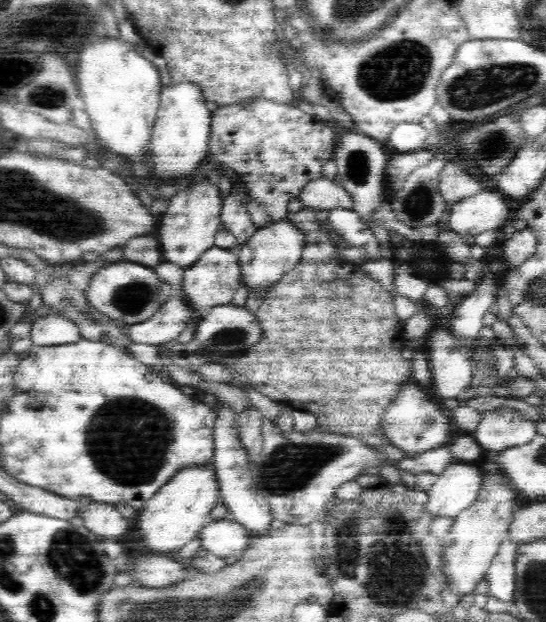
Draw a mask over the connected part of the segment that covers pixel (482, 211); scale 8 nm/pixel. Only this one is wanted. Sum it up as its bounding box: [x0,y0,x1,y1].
[450,185,515,236]

